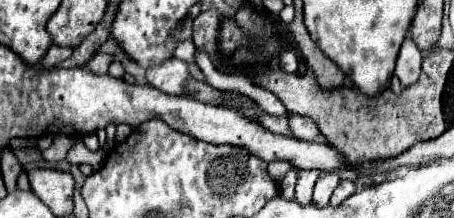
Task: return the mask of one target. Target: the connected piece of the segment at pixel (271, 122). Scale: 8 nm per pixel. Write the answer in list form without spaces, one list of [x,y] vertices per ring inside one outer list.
[[[261,113],[261,117],[257,119],[261,125],[265,125],[265,129],[273,131],[273,133],[279,133],[283,137],[293,137],[291,135],[291,129],[289,129],[289,115],[283,115],[283,117],[273,117],[273,115],[267,115],[267,113]]]

